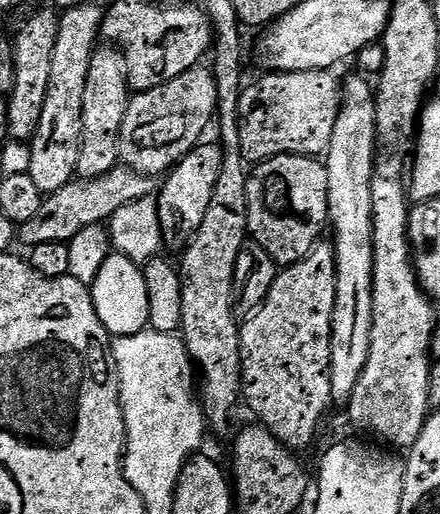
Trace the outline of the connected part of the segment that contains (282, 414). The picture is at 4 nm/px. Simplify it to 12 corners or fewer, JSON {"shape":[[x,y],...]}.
{"shape":[[332,243],[240,325],[241,391],[309,448],[333,400]]}

